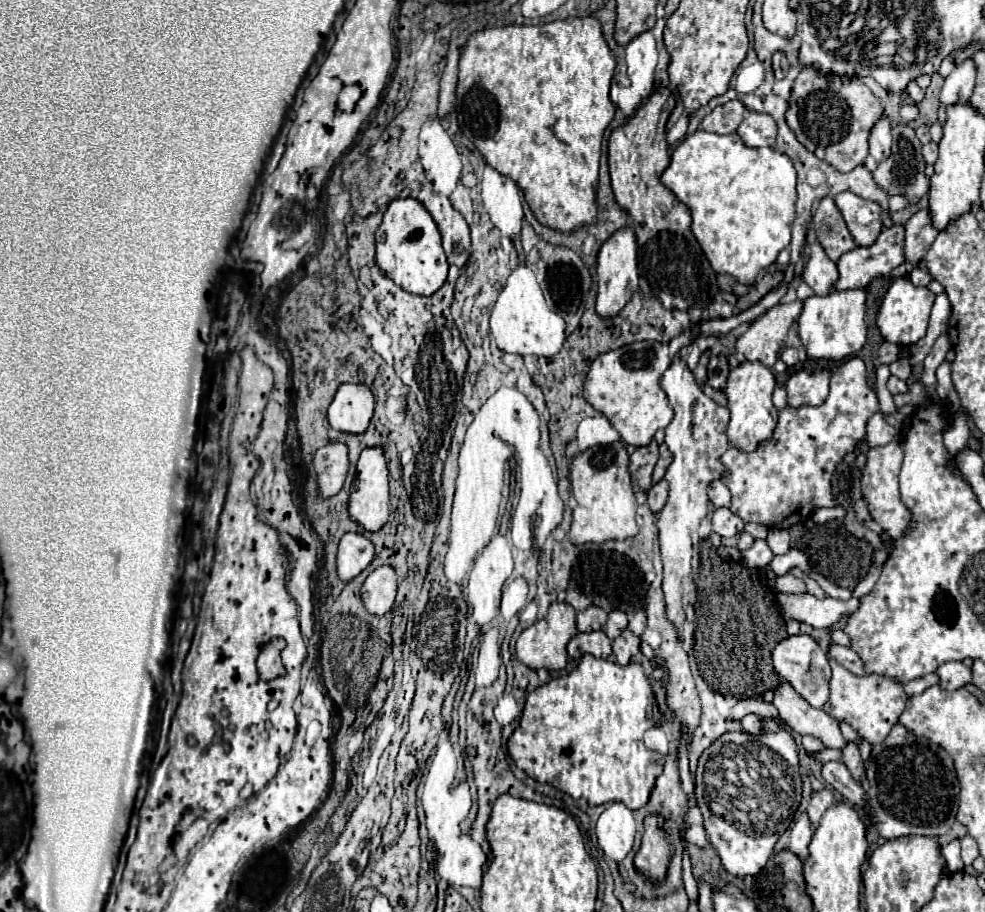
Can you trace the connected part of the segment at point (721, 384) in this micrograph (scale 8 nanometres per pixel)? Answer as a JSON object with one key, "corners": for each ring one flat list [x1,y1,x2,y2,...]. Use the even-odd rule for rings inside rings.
{"corners":[[724,354,718,356,710,356,710,364,708,364,708,384,716,390,724,390,726,382,728,382,728,374,730,374,730,364,728,358]]}

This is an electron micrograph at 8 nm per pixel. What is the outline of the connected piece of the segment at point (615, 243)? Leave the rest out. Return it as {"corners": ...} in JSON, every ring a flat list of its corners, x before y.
{"corners":[[624,226,616,230,598,252,596,260,596,278,598,278,598,300,596,300,596,312,600,316,616,316,624,304,632,298,632,294,638,290,638,246,636,246,636,234,632,226]]}

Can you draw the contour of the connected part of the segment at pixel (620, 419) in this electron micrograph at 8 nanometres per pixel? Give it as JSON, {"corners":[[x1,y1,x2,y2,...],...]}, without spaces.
{"corners":[[681,334,667,345,662,342,634,342,618,350,610,350,592,362,584,382,584,396,598,412,608,418,626,444,636,448,646,446,654,432,658,428,666,428,674,418,674,410,660,388,660,378,679,353,679,348,694,338,696,336]]}

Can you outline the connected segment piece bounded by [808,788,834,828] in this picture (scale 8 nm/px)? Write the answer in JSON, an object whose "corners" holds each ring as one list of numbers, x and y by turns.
{"corners":[[828,788,812,792,810,804,808,804,808,816,810,816,812,828,818,826,818,820,822,818,822,812,826,812,826,808,830,808,830,804,834,804,834,796]]}

